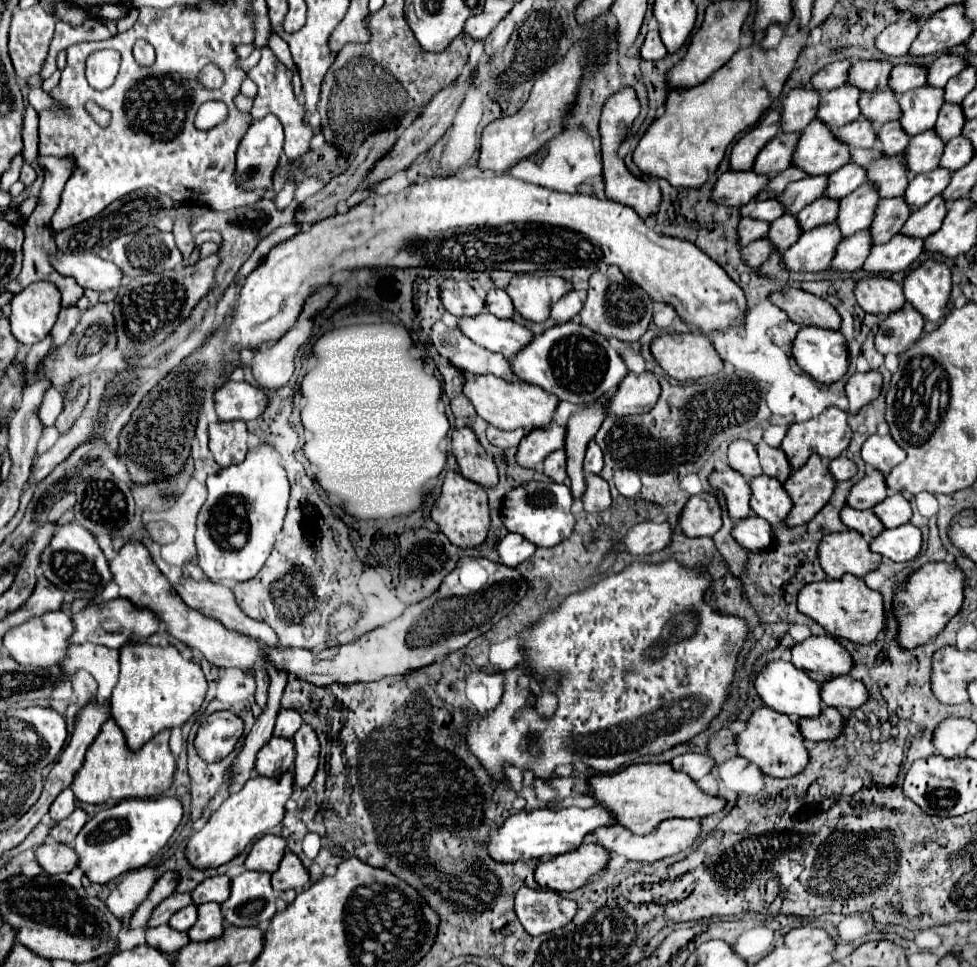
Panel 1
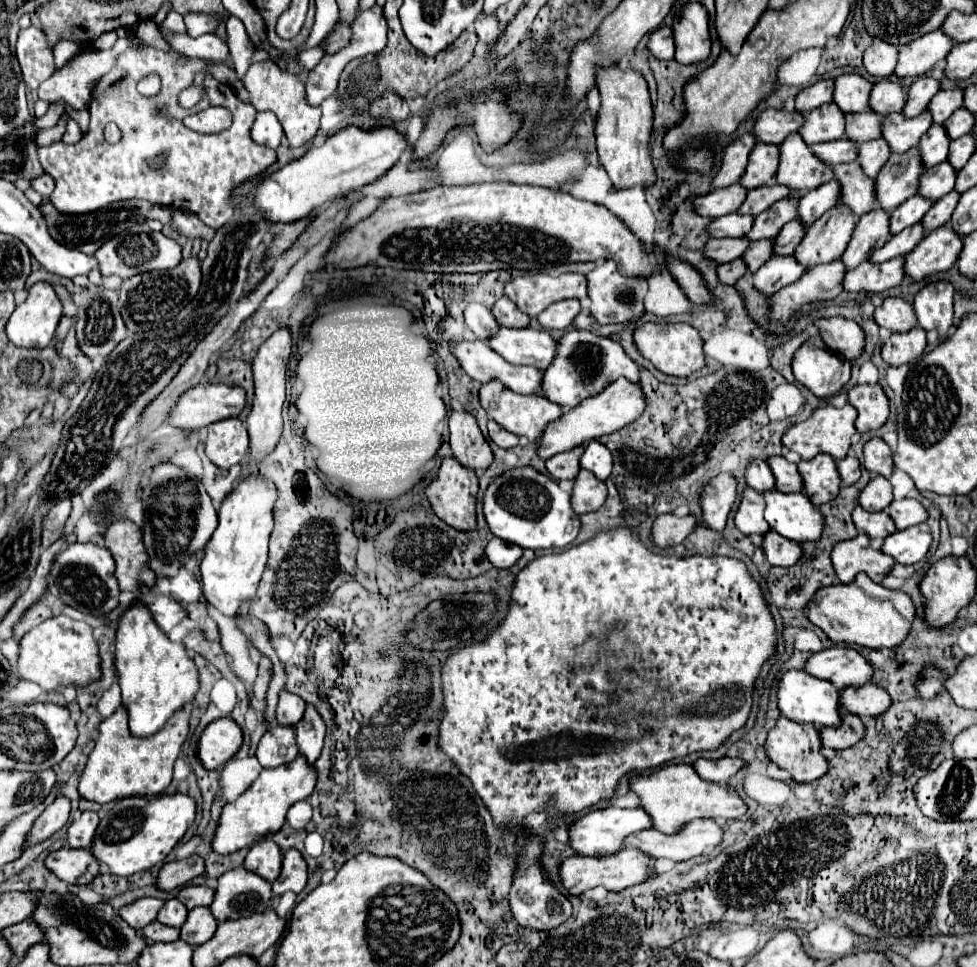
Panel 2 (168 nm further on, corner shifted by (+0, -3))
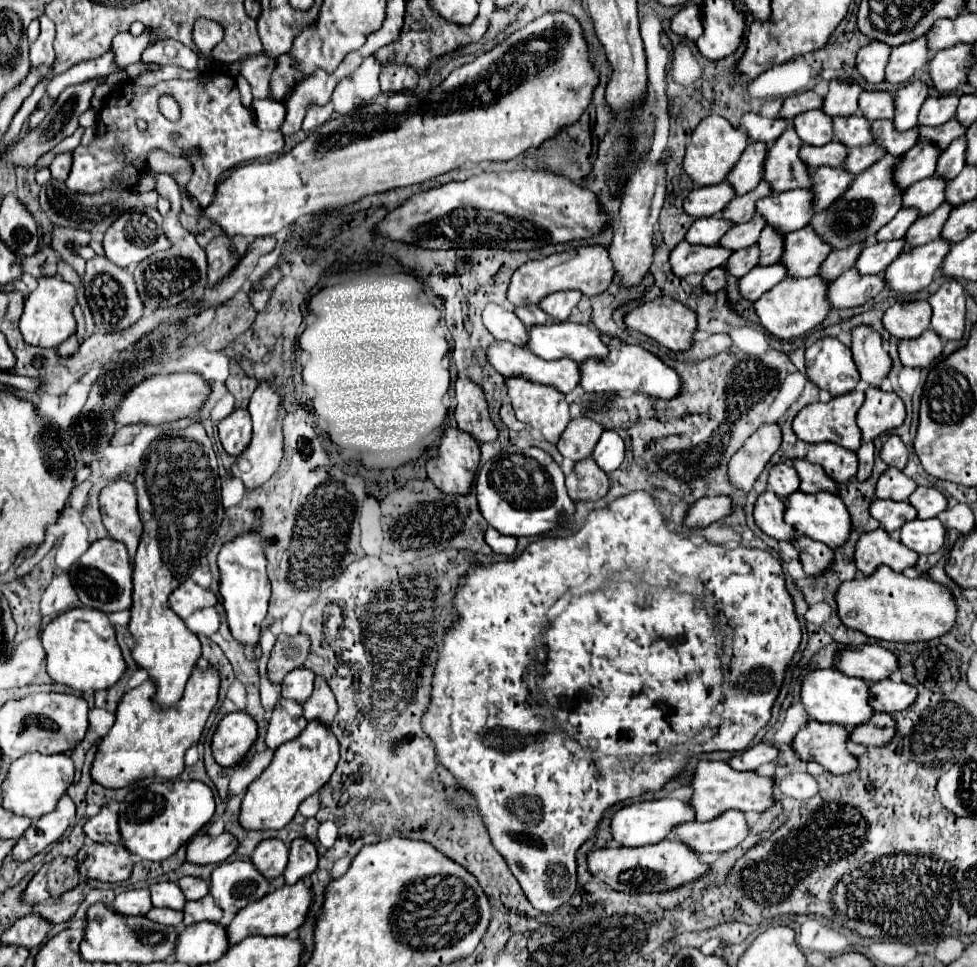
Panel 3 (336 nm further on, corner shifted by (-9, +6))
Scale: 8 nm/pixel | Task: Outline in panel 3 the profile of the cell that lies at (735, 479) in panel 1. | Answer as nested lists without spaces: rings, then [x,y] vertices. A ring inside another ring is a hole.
[[[770,490],[758,496],[754,506],[754,520],[764,534],[776,540],[792,540],[796,536],[796,530],[784,522],[784,500]]]

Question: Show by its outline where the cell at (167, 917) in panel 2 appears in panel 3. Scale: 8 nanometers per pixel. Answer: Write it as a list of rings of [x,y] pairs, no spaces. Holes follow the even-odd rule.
[[[158,882],[150,886],[152,904],[156,908],[172,908],[172,910],[184,910],[186,896],[182,894],[180,886],[174,882]]]

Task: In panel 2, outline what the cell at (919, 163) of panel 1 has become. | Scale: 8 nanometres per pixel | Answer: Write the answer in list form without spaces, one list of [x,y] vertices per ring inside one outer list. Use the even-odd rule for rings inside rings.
[[[917,147],[913,151],[889,157],[875,177],[875,201],[879,209],[891,213],[917,193],[917,179],[923,173],[919,161]]]

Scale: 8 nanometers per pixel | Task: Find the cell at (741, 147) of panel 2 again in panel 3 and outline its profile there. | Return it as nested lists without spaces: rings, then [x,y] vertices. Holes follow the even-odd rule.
[[[710,114],[698,124],[698,128],[692,132],[688,140],[686,156],[684,156],[684,170],[700,186],[720,184],[726,180],[730,170],[736,166],[746,146],[748,146],[748,134],[742,128],[734,128],[726,118],[718,114]]]

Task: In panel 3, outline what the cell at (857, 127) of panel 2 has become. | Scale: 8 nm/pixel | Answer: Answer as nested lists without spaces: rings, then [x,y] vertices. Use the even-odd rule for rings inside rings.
[[[854,114],[850,118],[834,118],[834,136],[848,148],[874,144],[874,138],[870,138],[870,122],[866,122],[862,114]]]

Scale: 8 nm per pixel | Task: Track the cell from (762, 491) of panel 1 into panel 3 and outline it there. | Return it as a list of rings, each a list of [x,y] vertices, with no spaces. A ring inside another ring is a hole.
[[[794,492],[790,498],[786,498],[786,512],[784,512],[786,524],[790,524],[796,532],[810,536],[818,542],[824,542],[830,548],[838,548],[846,542],[850,534],[850,514],[844,506],[844,502],[832,494],[832,492],[818,492],[818,494],[804,494],[804,492]]]

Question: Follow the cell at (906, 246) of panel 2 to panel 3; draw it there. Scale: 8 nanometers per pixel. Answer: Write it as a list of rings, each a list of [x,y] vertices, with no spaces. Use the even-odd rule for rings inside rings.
[[[904,238],[890,240],[890,242],[874,242],[862,250],[856,268],[860,270],[860,274],[878,274],[886,270],[886,266],[890,266],[894,258],[898,258],[904,244],[906,244]]]

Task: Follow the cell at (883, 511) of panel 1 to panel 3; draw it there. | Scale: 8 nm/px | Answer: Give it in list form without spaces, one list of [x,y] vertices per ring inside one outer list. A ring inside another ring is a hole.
[[[918,486],[908,502],[916,508],[918,512],[918,518],[934,518],[938,516],[942,510],[946,510],[946,498],[942,492],[938,492],[936,488],[924,488],[924,486]]]

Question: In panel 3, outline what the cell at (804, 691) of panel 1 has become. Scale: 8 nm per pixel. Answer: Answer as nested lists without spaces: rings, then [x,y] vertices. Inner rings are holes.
[[[828,668],[828,670],[812,670],[804,680],[802,680],[802,686],[800,686],[800,700],[808,712],[808,716],[812,720],[818,720],[818,722],[836,722],[840,726],[846,726],[846,728],[854,728],[858,724],[864,724],[868,722],[868,718],[872,716],[872,708],[868,704],[868,686],[866,682],[862,682],[860,678],[850,678],[850,676],[844,676],[842,672],[834,670],[834,668]]]

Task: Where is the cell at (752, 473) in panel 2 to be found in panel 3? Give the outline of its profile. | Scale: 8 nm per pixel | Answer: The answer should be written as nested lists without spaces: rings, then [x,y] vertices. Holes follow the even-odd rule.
[[[778,464],[770,468],[770,476],[768,476],[768,486],[772,488],[772,492],[780,498],[786,498],[788,494],[798,490],[798,474],[792,466],[788,464]]]

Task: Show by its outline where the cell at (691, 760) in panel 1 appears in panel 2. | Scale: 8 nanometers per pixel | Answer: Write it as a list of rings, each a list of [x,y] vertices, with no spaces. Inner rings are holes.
[[[723,757],[717,761],[711,759],[697,759],[693,763],[695,771],[709,781],[717,781],[717,783],[727,783],[735,773],[739,773],[747,763],[743,759],[735,759],[735,757]]]

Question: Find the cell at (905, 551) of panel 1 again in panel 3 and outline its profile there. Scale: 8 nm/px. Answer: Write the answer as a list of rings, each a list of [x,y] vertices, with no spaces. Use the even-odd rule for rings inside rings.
[[[938,518],[910,520],[900,528],[900,542],[918,554],[934,554],[944,544],[944,526]]]

